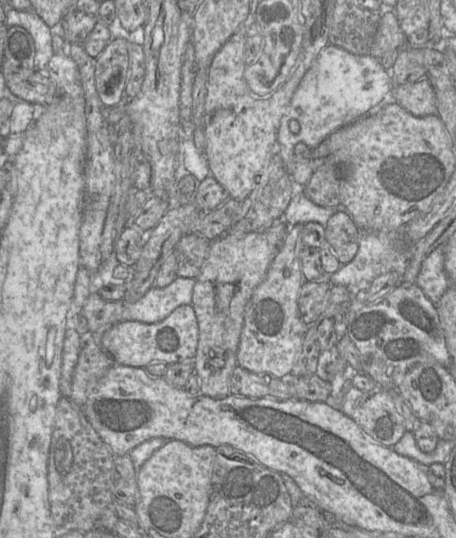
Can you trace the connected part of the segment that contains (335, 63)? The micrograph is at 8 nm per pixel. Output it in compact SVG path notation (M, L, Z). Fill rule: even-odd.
M328 44L319 53L294 92L280 121L281 133L277 133L285 169L296 184L283 219L288 226L317 222L326 227L334 213L345 211L342 210L344 208L341 205L336 208L316 205L302 193L301 188L309 182L312 174L325 160L295 157L295 146L304 143L312 153L334 131L365 115L373 114L382 107L390 99L391 90L390 73L382 67L377 58L370 54L355 55L332 44ZM291 120L296 120L300 125L297 134L293 134L289 129Z

